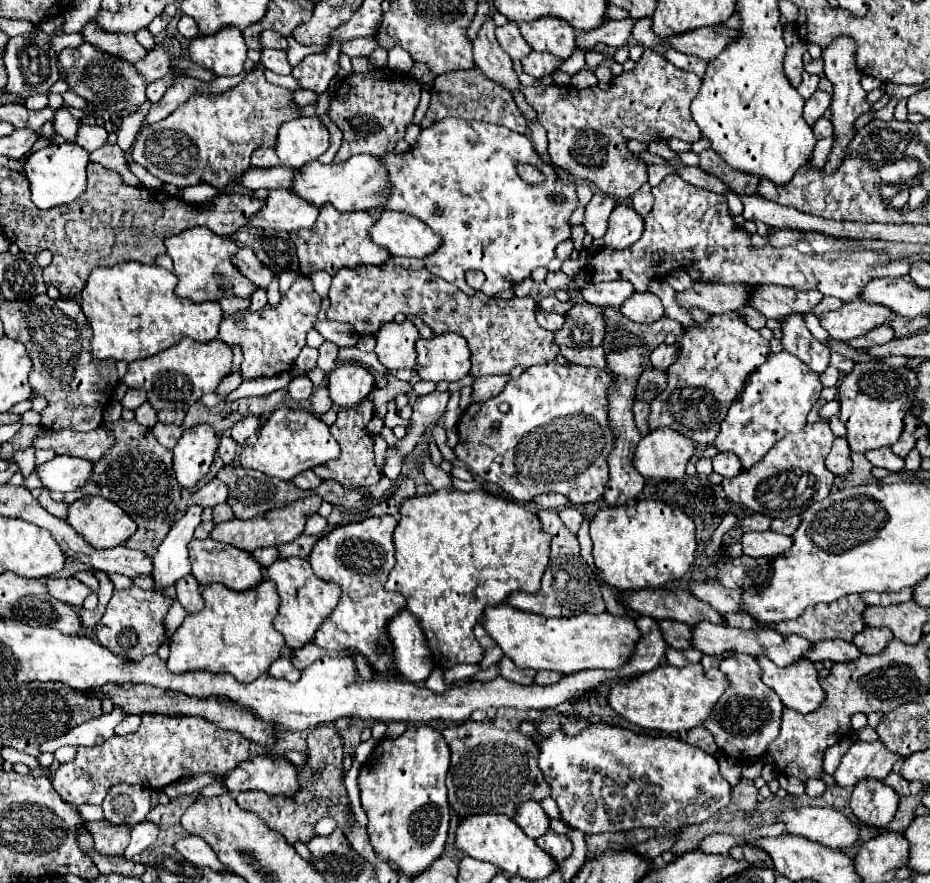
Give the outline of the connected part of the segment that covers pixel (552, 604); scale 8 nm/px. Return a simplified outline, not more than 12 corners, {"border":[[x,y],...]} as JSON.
{"border":[[556,511],[552,535],[550,565],[534,595],[508,603],[542,617],[604,613],[598,577]]}

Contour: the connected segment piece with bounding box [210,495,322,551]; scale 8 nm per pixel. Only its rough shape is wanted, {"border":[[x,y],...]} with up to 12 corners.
{"border":[[322,497],[250,521],[214,525],[210,539],[244,551],[284,545],[304,531]]}

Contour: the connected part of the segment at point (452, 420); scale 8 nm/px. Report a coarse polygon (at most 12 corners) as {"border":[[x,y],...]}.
{"border":[[452,393],[444,413],[445,430],[460,421],[460,393]]}

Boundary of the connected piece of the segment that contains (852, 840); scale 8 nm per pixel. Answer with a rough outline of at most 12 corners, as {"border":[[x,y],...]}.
{"border":[[836,809],[780,815],[792,835],[846,849],[860,827]]}

